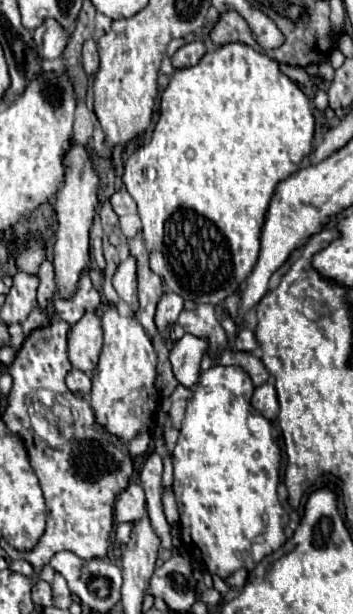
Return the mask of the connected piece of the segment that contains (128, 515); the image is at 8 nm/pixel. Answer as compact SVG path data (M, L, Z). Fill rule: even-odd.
M131 484L125 492L119 494L115 504L115 518L119 522L135 522L147 516L145 510L145 492L139 484Z

